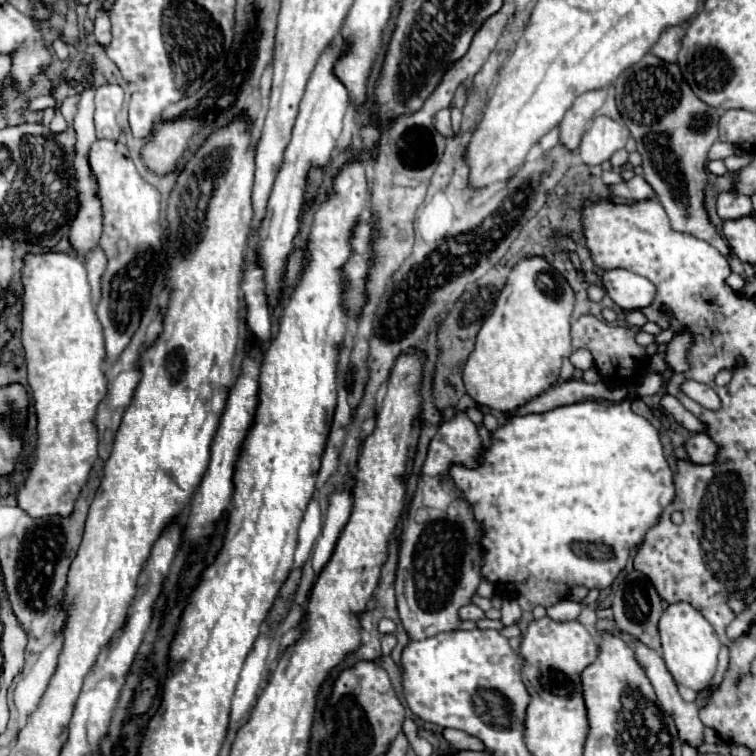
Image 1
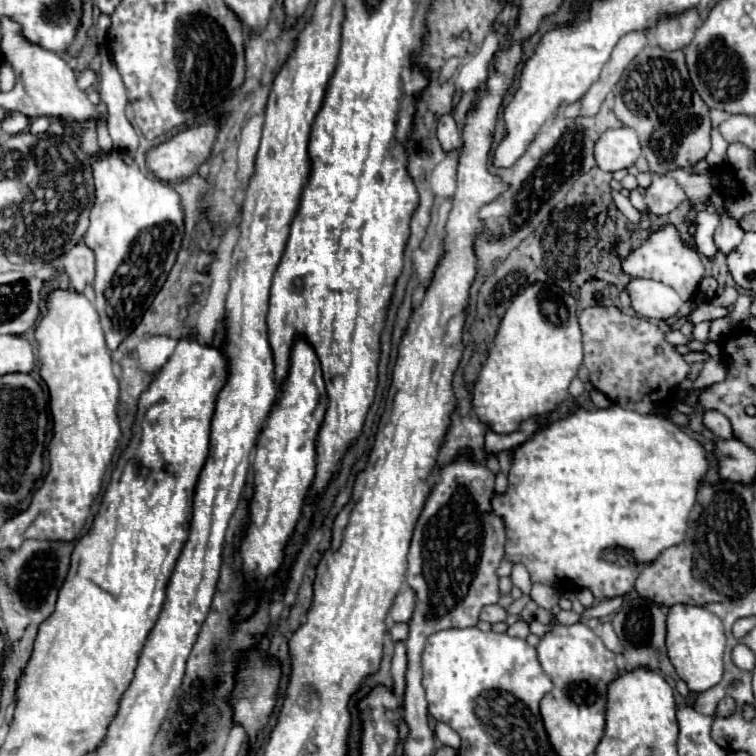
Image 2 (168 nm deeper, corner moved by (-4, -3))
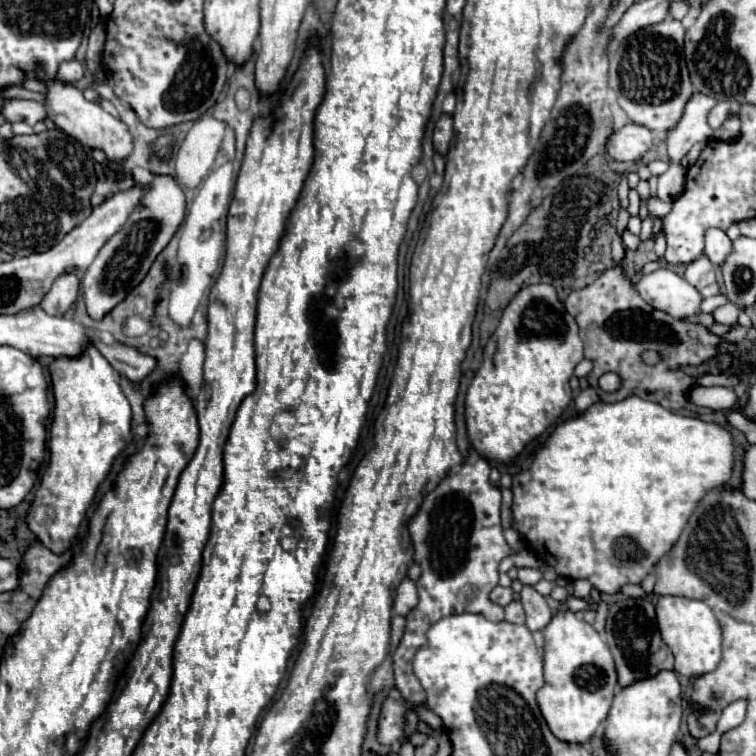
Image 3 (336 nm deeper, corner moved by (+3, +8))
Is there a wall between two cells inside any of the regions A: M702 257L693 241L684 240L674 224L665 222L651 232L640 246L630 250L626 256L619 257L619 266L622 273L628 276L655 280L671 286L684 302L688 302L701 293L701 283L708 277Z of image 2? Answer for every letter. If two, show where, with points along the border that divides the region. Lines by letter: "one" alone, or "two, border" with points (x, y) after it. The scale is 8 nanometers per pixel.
A: one

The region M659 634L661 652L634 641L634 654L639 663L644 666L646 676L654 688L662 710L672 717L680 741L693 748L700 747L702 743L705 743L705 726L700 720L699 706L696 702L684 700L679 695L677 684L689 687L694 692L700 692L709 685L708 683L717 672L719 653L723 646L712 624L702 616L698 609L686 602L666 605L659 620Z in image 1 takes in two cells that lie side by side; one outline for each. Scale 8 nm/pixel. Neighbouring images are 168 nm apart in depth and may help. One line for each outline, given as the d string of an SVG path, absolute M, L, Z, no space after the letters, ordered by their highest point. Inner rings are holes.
M690 603L667 604L659 620L659 634L662 658L674 682L689 687L694 692L700 692L709 685L717 672L719 653L723 646L716 630L702 613Z
M634 641L633 645L634 654L636 654L639 663L644 666L646 676L648 676L648 679L654 688L659 705L661 705L662 710L666 711L674 721L680 741L693 748L700 747L702 743L705 743L705 726L700 720L698 704L696 704L696 702L688 702L679 695L677 684L674 682L674 678L672 678L670 671L668 671L661 652L649 649L649 647L646 647L646 645L637 641Z

